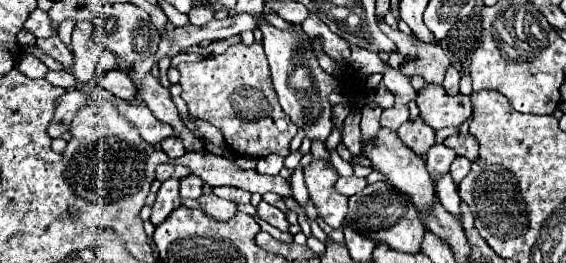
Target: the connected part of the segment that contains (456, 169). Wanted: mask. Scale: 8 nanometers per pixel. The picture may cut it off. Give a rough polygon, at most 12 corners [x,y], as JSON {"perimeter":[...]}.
{"perimeter":[[455,157],[451,177],[459,185],[469,173],[471,161]]}

